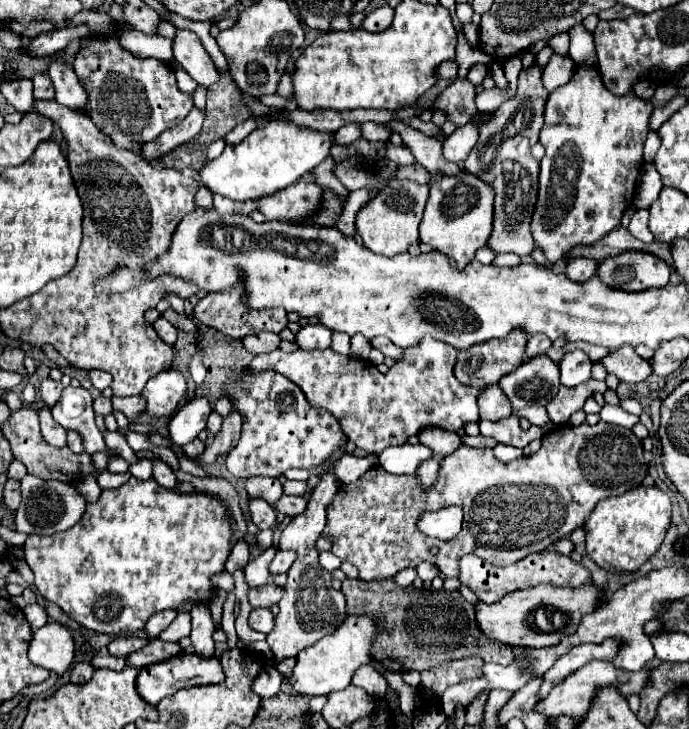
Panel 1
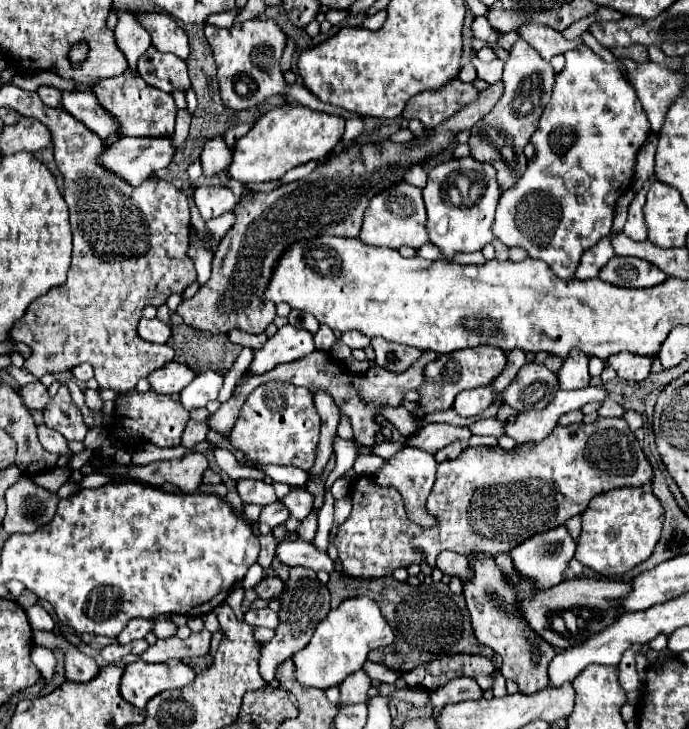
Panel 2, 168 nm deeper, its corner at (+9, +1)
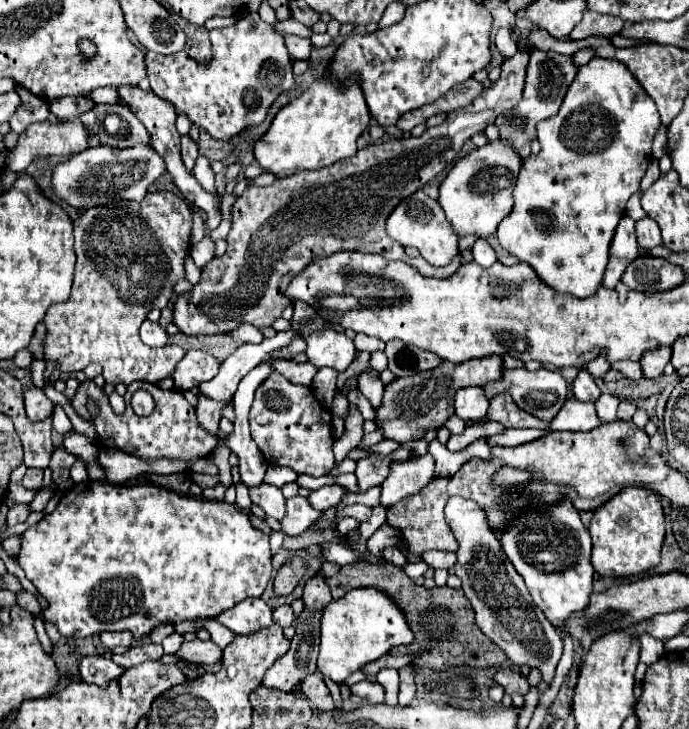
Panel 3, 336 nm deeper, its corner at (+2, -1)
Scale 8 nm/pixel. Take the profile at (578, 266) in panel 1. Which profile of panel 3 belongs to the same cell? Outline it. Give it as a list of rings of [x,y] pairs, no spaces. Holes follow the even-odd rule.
[[[623,217],[617,225],[615,237],[611,241],[611,257],[609,257],[609,269],[605,271],[603,285],[609,289],[615,289],[619,283],[625,267],[637,259],[639,245],[637,245],[637,233],[635,233],[635,221],[631,217]]]

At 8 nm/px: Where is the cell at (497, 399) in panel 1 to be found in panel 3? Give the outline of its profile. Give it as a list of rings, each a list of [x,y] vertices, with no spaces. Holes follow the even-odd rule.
[[[465,387],[459,389],[455,393],[455,415],[459,415],[465,421],[473,421],[473,419],[483,419],[487,409],[489,409],[489,401],[487,397],[481,393],[481,387]]]

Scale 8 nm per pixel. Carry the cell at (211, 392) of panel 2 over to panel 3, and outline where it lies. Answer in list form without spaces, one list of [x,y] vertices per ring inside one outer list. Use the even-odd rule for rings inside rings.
[[[289,329],[289,331],[279,331],[275,337],[271,339],[263,339],[261,343],[253,345],[253,343],[243,343],[233,355],[229,355],[221,367],[219,367],[219,373],[199,385],[199,391],[207,397],[213,397],[213,399],[221,399],[221,401],[229,401],[233,397],[233,393],[237,391],[237,385],[239,381],[251,371],[255,369],[261,361],[269,359],[273,353],[281,351],[283,347],[287,347],[299,333],[295,329]]]

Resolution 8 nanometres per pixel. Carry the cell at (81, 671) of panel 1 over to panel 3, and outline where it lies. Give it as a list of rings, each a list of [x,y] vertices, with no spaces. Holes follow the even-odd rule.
[[[85,657],[79,663],[79,673],[81,673],[83,681],[93,683],[101,689],[105,689],[113,679],[119,679],[123,671],[125,669],[121,669],[117,663],[113,663],[111,659],[105,659],[105,657]]]

